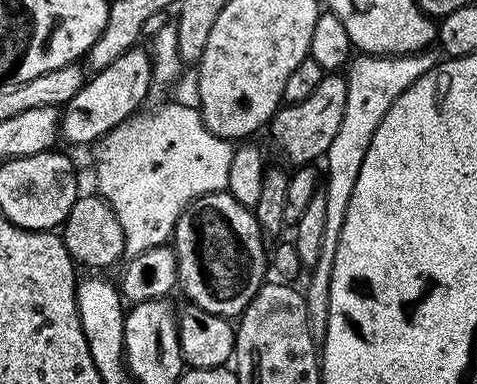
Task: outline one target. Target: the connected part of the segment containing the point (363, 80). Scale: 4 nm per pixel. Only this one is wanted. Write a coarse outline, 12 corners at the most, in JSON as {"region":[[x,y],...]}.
{"region":[[431,51],[360,54],[330,142],[322,254],[304,292],[323,341],[346,206],[386,110],[437,64]]}

